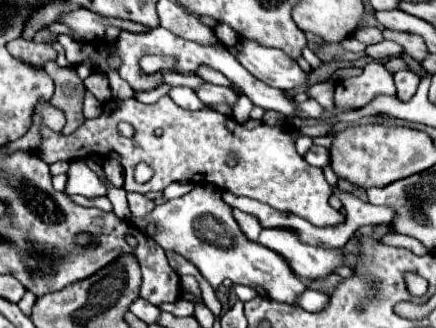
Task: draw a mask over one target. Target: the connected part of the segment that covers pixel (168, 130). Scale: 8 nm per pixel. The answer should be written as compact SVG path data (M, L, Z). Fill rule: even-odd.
M372 61L364 67L362 75L350 77L344 83L338 83L334 93L336 111L324 111L324 117L320 117L314 125L270 127L262 123L256 129L244 129L244 125L238 123L234 117L226 117L210 109L196 111L196 113L180 109L168 95L160 97L152 105L144 105L136 97L130 97L124 101L110 99L102 103L102 115L96 119L86 119L84 125L80 125L74 131L74 135L62 135L48 127L40 127L42 145L40 145L38 157L50 165L56 161L76 161L76 159L86 159L90 155L102 157L102 153L104 155L116 153L112 157L118 157L122 167L128 171L128 183L124 185L126 191L134 191L134 193L164 191L170 183L188 179L188 181L218 187L220 191L228 191L238 197L250 197L250 199L268 203L278 211L296 213L314 225L340 225L344 221L344 215L332 209L328 203L332 189L326 183L322 169L308 165L296 153L294 141L300 135L308 135L308 137L330 135L332 123L328 119L346 111L362 109L378 93L396 95L396 87L392 81L392 73L388 73L388 69L384 69L382 63ZM120 121L128 121L134 125L136 135L132 139L118 135L116 125ZM156 129L162 129L162 137L154 135ZM230 151L234 151L240 159L236 167L224 165L224 159ZM142 161L154 169L154 177L146 185L138 185L134 181L134 167Z

